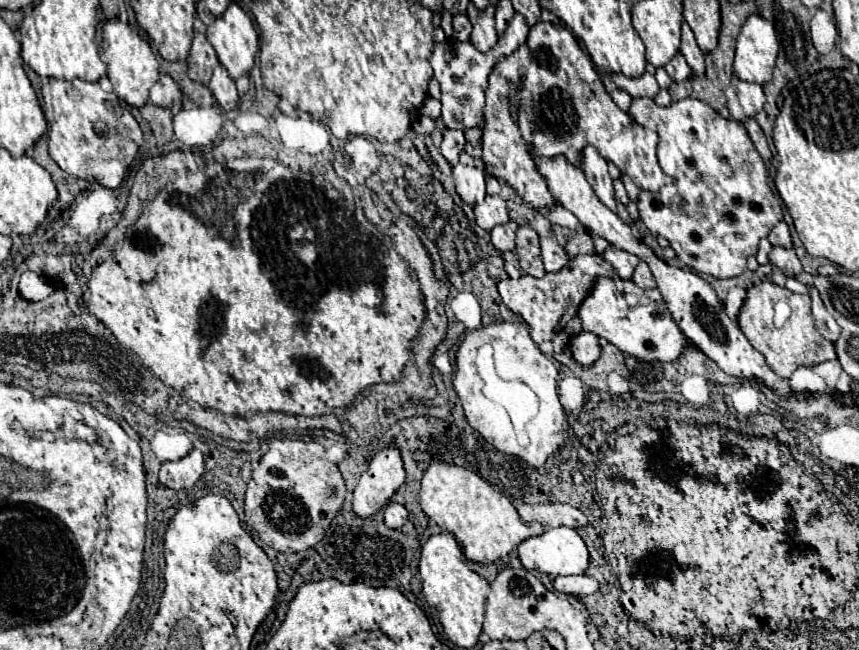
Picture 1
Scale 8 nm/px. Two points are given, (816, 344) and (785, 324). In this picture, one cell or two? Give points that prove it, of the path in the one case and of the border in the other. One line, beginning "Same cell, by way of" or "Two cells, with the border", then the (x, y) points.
Same cell, by way of (799, 336)

